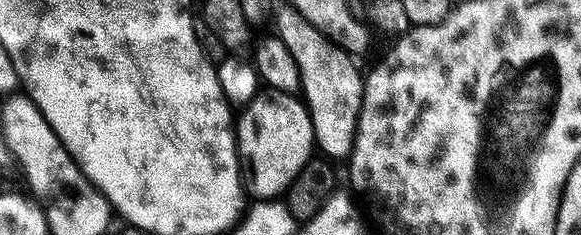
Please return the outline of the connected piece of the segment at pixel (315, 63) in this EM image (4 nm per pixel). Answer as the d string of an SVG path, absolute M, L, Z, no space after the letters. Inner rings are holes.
M300 21L298 25L298 30L293 26L283 27L279 36L295 60L297 73L307 70L307 85L301 88L301 94L311 112L315 145L320 151L324 150L322 153L328 159L346 159L350 155L351 145L355 143L355 124L359 121L359 109L363 103L364 82L355 82L355 86L351 86L351 82L339 82L335 74L343 74L343 70L347 70L343 78L351 78L351 70L358 69L358 65L352 55L331 39L318 35L318 31L307 22ZM314 38L317 39L317 45L311 42Z

